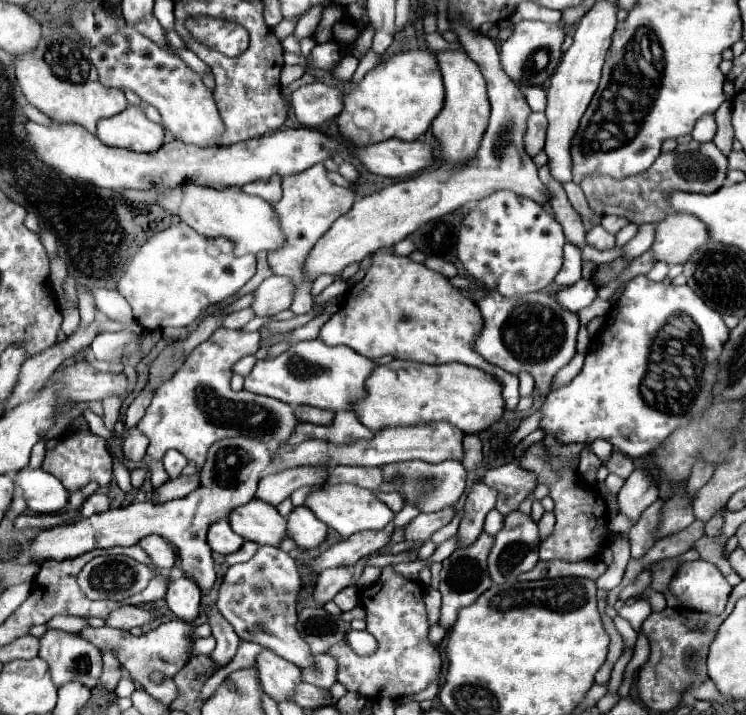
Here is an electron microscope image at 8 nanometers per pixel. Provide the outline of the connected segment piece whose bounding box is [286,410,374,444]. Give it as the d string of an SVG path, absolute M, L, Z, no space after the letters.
M336 412L334 422L330 426L316 426L302 422L302 428L294 430L294 436L286 444L298 444L300 440L306 438L320 438L320 440L330 440L334 444L352 444L354 440L370 438L374 436L372 430L368 430L356 416L354 412Z

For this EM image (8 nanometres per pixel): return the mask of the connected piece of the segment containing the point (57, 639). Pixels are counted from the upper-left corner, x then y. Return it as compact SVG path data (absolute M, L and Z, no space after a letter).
M48 630L40 638L40 654L38 656L48 662L50 672L52 672L52 680L56 686L62 686L70 680L76 680L76 682L82 682L84 686L92 688L96 684L100 670L102 670L100 650L92 642L84 640L82 636L72 634L72 632L64 632L64 630Z

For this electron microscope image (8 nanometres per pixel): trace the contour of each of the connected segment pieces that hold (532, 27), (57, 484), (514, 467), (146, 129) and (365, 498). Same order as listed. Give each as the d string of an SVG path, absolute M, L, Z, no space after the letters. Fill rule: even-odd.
M524 20L514 26L512 36L500 48L500 62L504 72L516 86L542 86L556 70L562 58L562 44L566 38L566 26L562 22L550 24L540 20Z
M24 468L14 476L26 506L36 514L52 514L68 504L68 490L62 482L42 468Z
M508 462L504 466L488 470L484 482L498 490L498 500L496 500L498 512L510 514L518 510L520 502L528 494L534 492L534 488L538 486L538 476L536 472L520 468L516 462Z
M128 106L120 114L100 120L96 136L106 146L134 152L154 152L164 144L164 128L150 122L138 106Z
M324 484L320 488L314 488L306 496L304 504L316 514L318 520L334 528L344 538L360 530L380 530L394 518L394 512L390 512L390 508L386 508L386 504L382 504L372 490L360 488L354 484L336 484L336 486Z

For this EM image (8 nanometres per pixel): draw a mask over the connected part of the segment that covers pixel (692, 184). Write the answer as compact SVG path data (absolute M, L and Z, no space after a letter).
M690 140L688 144L678 144L674 152L662 152L646 172L622 180L610 176L586 176L580 182L580 188L584 190L584 196L594 212L624 216L634 224L644 224L644 222L658 222L674 212L666 202L666 196L672 190L714 192L724 184L726 172L728 172L728 160L716 148L714 142Z

